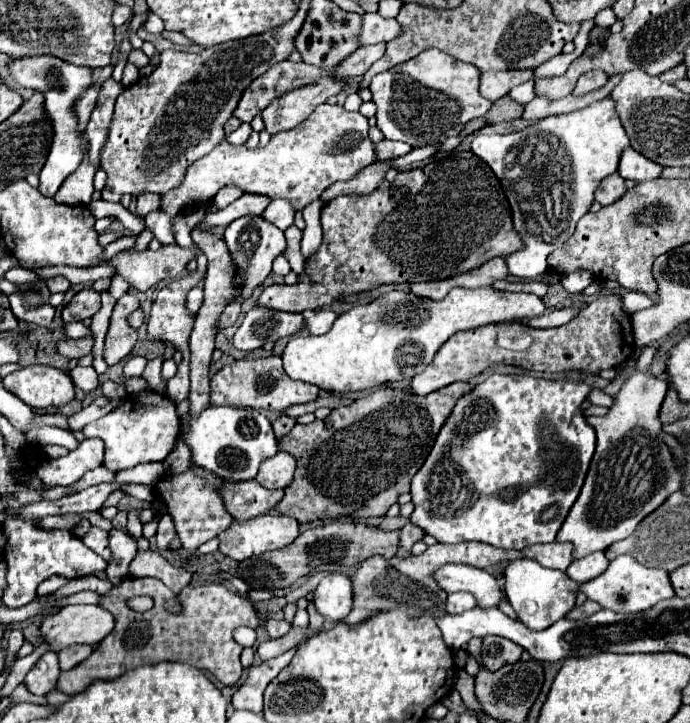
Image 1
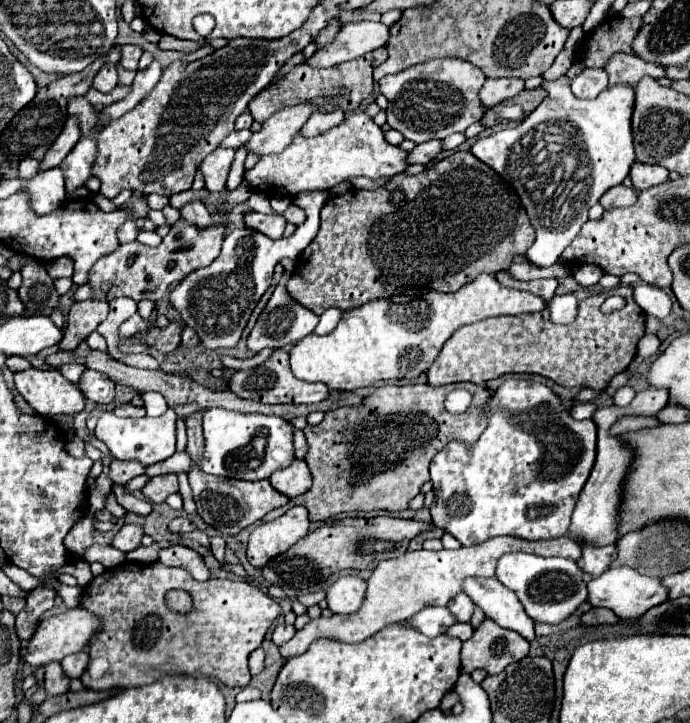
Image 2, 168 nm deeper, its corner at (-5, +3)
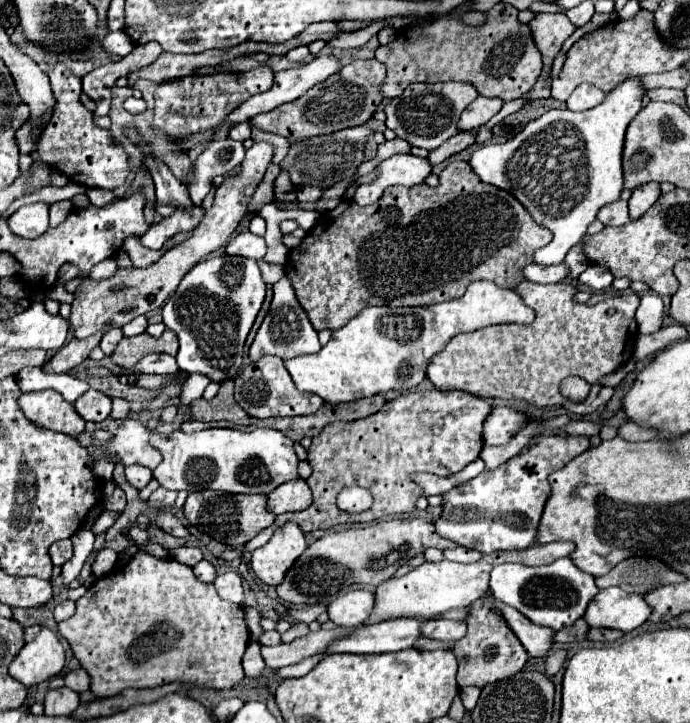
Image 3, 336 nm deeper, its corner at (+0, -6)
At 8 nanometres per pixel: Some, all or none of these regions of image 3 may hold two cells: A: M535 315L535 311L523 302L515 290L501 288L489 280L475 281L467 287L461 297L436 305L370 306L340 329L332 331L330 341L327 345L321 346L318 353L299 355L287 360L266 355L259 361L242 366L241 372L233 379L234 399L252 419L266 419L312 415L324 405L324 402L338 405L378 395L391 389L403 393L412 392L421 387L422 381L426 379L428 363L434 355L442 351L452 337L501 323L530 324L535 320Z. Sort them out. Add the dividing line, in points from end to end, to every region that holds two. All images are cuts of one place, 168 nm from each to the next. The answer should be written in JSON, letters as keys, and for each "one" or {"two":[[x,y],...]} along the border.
{"A":{"two":[[284,360],[283,364],[292,382],[300,390],[313,392],[323,402]]}}

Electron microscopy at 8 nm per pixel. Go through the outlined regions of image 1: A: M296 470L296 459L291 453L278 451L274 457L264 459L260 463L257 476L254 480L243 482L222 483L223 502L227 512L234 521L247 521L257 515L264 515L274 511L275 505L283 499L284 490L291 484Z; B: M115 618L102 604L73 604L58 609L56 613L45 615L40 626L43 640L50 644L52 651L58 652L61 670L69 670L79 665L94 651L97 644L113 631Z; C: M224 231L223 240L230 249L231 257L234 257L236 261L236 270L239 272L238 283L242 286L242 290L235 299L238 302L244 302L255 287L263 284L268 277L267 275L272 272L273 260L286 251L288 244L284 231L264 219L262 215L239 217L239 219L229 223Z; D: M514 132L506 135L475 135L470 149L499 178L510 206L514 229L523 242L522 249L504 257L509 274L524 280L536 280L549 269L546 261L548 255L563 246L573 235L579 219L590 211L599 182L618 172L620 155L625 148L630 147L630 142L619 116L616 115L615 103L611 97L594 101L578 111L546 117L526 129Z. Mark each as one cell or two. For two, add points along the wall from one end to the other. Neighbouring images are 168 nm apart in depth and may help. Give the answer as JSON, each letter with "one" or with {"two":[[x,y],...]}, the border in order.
{"A":{"two":[[254,480],[269,489],[281,488],[283,490]]},"B":{"two":[[93,648],[83,642],[69,644],[58,652]]},"C":"one","D":"one"}

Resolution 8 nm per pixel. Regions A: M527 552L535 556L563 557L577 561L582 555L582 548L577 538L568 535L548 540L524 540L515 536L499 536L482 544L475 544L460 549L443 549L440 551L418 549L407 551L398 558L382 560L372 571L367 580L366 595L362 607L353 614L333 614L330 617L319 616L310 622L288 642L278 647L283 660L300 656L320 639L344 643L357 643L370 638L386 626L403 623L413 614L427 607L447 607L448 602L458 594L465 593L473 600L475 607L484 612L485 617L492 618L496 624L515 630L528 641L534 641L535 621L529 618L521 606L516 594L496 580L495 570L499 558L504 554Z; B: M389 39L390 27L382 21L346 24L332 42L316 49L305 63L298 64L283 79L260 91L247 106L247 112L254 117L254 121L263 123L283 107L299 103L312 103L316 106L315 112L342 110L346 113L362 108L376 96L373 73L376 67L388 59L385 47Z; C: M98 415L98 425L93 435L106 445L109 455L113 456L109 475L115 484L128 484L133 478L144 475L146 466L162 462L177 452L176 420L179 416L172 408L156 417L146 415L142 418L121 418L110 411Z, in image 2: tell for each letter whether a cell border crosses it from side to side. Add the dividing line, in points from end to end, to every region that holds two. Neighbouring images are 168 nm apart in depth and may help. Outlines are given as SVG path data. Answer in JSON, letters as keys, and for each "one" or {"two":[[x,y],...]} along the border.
{"A":{"two":[[494,577],[469,576],[462,583],[463,592]]},"B":{"two":[[384,47],[377,47],[358,57],[330,67],[315,68],[305,63]]},"C":{"two":[[113,459],[136,459],[145,466]]}}

